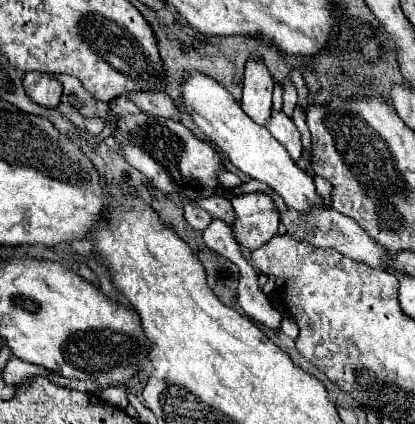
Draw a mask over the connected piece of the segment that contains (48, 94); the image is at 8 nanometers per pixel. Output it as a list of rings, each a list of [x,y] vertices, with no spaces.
[[[28,72],[24,76],[24,90],[26,94],[44,108],[56,108],[62,96],[62,84],[54,80],[52,74],[42,72]]]

